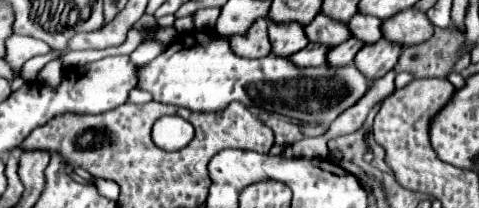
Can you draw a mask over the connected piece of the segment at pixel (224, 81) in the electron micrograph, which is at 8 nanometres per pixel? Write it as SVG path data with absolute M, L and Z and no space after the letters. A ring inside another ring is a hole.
M214 31L182 33L150 65L140 67L140 89L150 91L160 103L192 111L222 111L228 103L238 101L246 107L260 107L316 125L330 125L340 113L356 105L368 87L370 79L354 63L348 67L296 67L288 57L276 55L244 59L232 53L228 37Z

